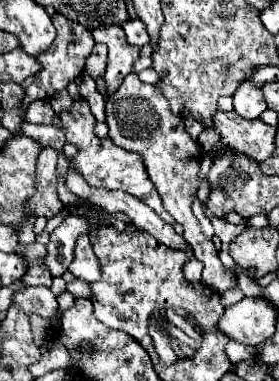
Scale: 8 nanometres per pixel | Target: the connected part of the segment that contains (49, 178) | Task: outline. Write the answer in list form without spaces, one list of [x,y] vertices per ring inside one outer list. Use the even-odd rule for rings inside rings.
[[[46,147],[42,149],[40,157],[38,157],[38,169],[36,169],[36,179],[38,179],[38,191],[36,195],[28,201],[28,211],[36,217],[54,217],[56,213],[60,213],[64,209],[56,187],[58,187],[58,179],[56,179],[56,159],[58,159],[58,151]]]

